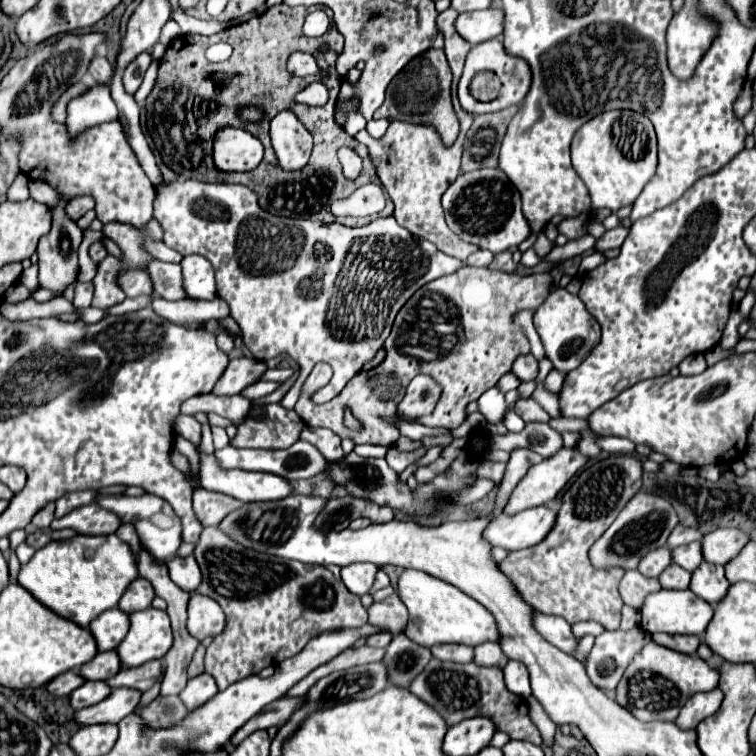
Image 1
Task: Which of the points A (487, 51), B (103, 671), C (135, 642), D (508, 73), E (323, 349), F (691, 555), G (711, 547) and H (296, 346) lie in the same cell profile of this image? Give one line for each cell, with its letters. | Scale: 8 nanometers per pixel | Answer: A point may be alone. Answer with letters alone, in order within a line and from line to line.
A D
B
C
E H
F
G

